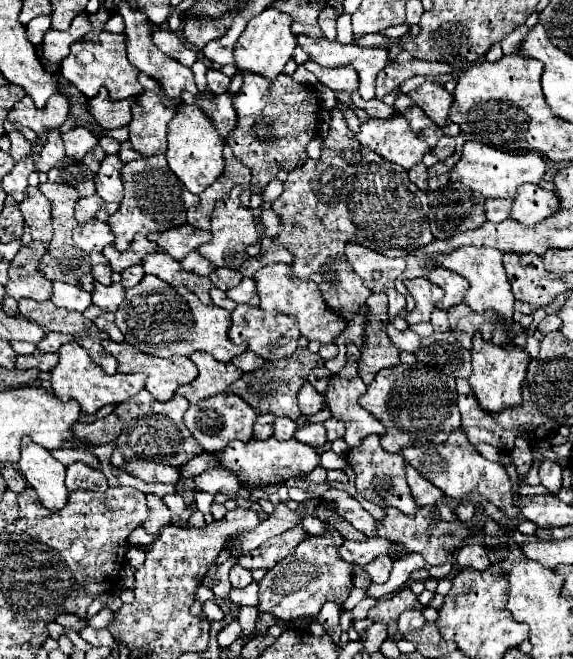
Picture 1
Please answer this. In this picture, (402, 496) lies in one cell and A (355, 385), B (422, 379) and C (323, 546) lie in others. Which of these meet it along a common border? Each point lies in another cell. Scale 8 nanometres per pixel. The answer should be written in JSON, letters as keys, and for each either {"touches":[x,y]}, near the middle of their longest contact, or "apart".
{"A":{"touches":[364,438]},"B":{"touches":[387,450]},"C":"apart"}

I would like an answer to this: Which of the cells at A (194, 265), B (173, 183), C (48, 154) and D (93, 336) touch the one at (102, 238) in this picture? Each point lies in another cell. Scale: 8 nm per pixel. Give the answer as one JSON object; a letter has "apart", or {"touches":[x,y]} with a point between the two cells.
{"A":"apart","B":{"touches":[111,231]},"C":"apart","D":"apart"}

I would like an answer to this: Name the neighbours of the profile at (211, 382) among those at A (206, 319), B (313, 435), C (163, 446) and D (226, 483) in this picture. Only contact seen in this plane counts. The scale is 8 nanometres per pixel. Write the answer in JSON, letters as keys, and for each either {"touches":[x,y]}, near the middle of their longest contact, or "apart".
{"A":{"touches":[210,354]},"B":"apart","C":{"touches":[184,396]},"D":"apart"}

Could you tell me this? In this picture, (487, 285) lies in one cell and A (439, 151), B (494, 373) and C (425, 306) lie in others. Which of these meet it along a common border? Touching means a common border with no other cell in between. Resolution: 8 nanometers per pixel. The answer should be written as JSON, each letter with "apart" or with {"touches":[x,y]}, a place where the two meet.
{"A":"apart","B":{"touches":[500,346]},"C":"apart"}

